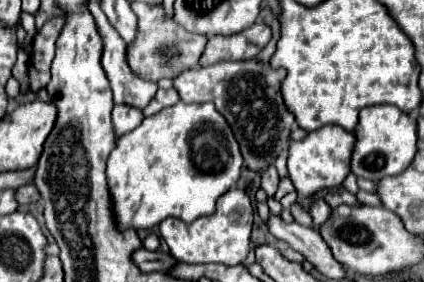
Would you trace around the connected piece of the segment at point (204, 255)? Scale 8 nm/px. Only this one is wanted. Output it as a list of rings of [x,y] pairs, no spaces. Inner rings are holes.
[[[231,188],[217,200],[217,210],[211,216],[201,216],[193,220],[191,224],[185,224],[177,218],[165,218],[159,224],[159,234],[167,242],[173,258],[187,264],[207,264],[207,262],[219,262],[219,264],[241,264],[251,248],[251,234],[255,208],[252,200],[244,189]]]

